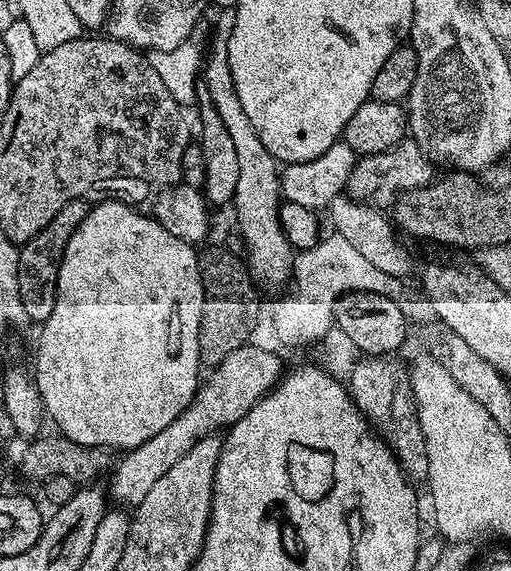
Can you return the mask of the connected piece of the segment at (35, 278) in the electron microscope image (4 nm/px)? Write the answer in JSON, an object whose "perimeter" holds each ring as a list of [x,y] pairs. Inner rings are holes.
{"perimeter":[[[82,198],[65,204],[65,208],[61,208],[61,212],[57,212],[57,216],[53,216],[53,220],[49,220],[49,224],[45,224],[45,228],[41,228],[41,232],[37,232],[37,236],[33,236],[28,242],[19,246],[17,288],[19,289],[19,299],[25,308],[25,316],[32,323],[35,321],[35,324],[42,324],[45,320],[49,320],[49,315],[53,312],[57,292],[57,276],[61,268],[63,253],[69,240],[73,240],[73,232],[77,232],[77,228],[81,228],[81,220],[85,220],[88,209],[88,203],[84,202]]]}

